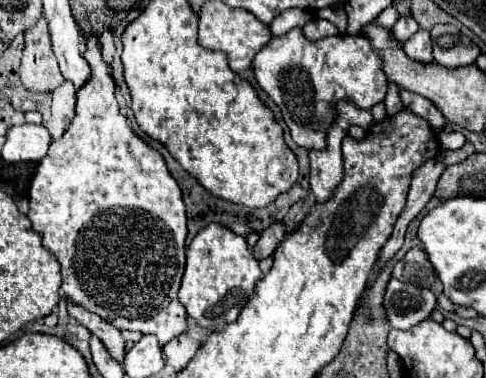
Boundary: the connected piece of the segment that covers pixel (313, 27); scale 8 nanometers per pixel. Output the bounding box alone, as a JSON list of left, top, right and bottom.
[303,18,337,40]

